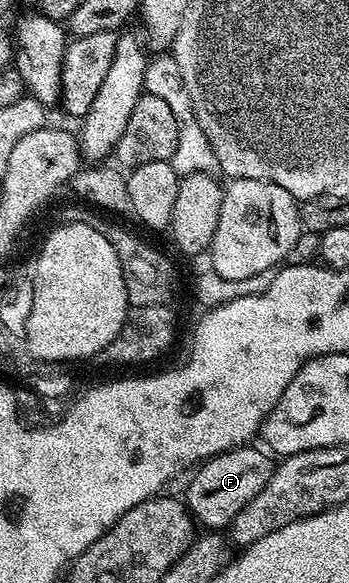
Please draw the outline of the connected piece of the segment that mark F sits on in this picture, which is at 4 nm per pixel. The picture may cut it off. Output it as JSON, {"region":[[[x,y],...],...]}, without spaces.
{"region":[[[256,445],[233,447],[223,455],[214,455],[203,460],[195,468],[196,476],[188,483],[188,488],[182,494],[184,503],[193,520],[204,529],[226,529],[232,524],[235,515],[247,505],[251,499],[258,497],[270,481],[274,463],[267,459],[269,456],[256,448]]]}

